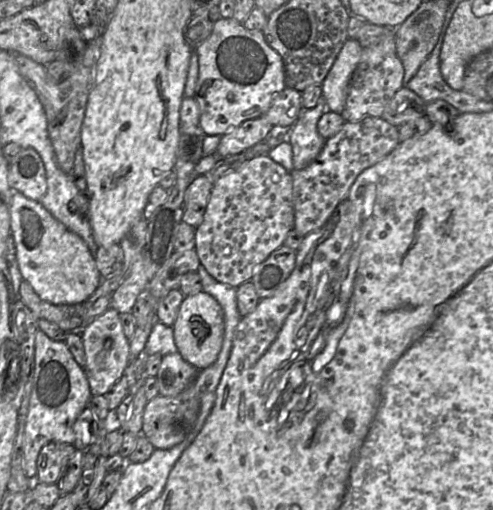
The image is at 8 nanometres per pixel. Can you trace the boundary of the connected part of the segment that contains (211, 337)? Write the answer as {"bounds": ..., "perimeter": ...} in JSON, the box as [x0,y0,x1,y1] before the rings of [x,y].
{"bounds":[171,292,224,371],"perimeter":[[[206,292],[186,296],[171,327],[177,352],[199,371],[211,366],[217,359],[224,338],[223,310],[214,297]]]}

